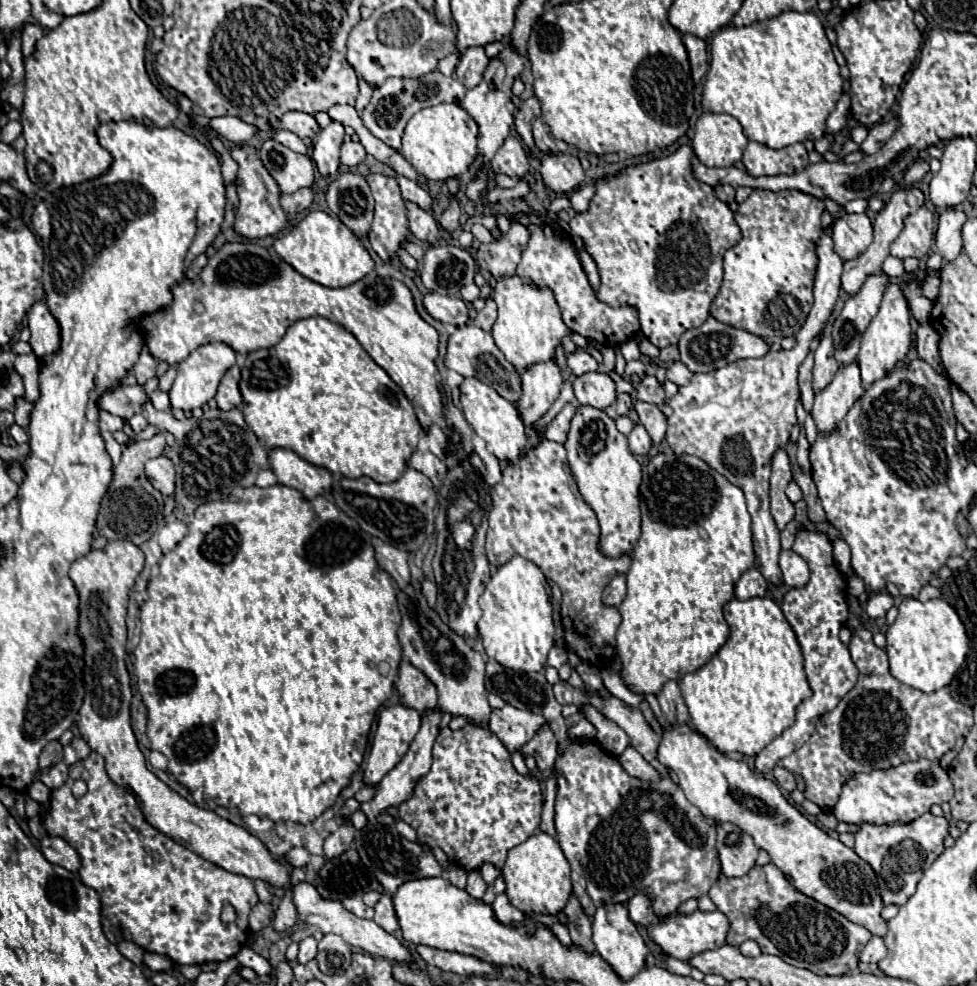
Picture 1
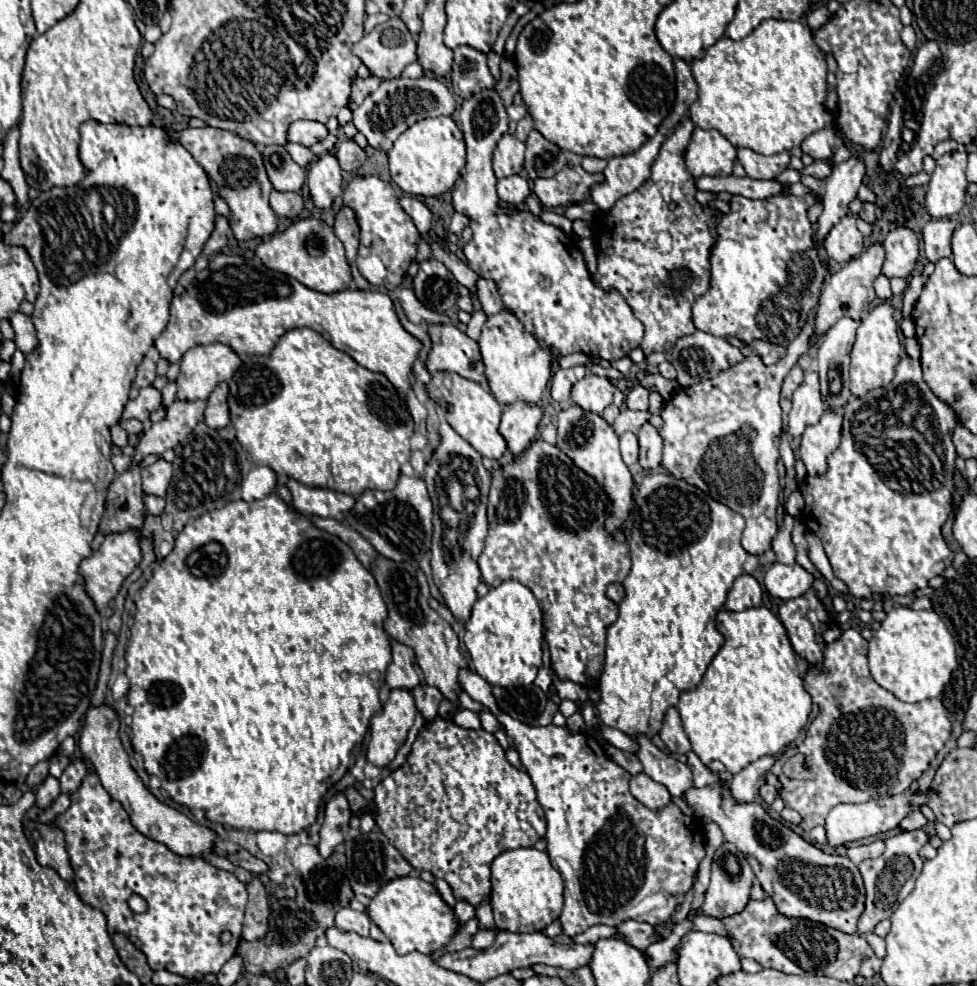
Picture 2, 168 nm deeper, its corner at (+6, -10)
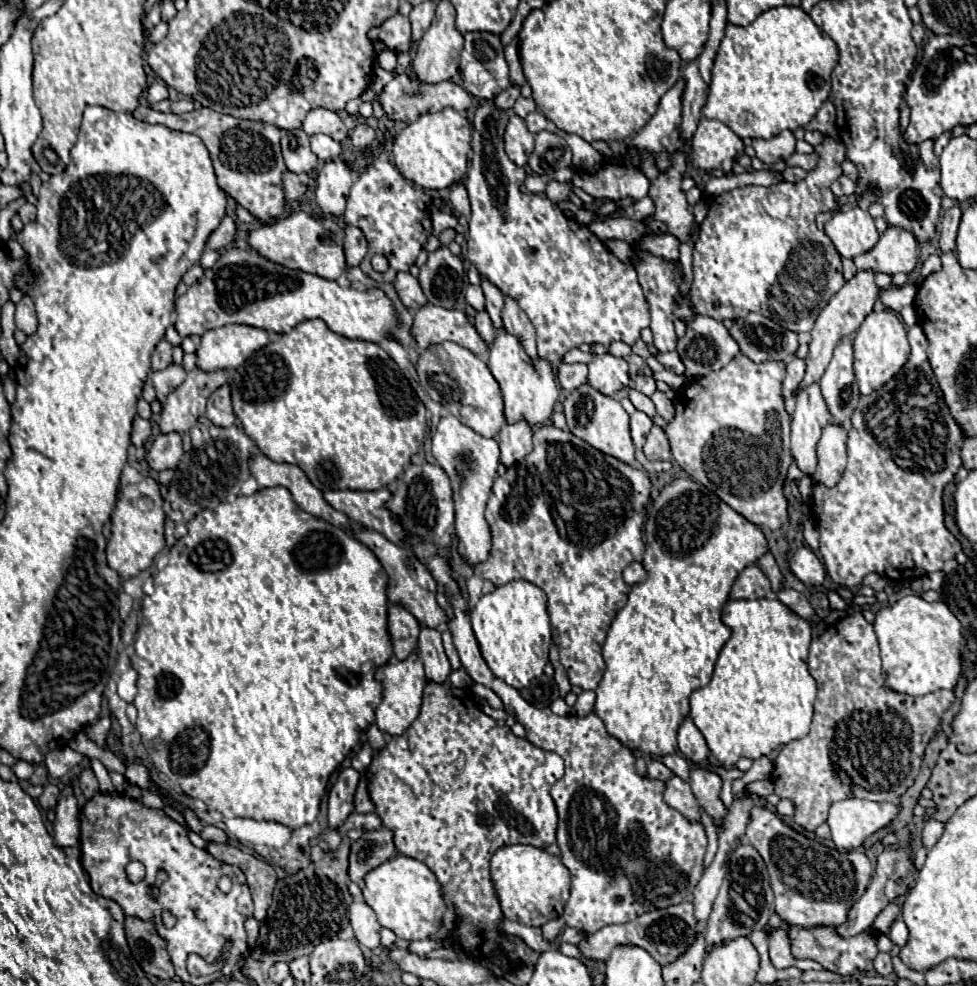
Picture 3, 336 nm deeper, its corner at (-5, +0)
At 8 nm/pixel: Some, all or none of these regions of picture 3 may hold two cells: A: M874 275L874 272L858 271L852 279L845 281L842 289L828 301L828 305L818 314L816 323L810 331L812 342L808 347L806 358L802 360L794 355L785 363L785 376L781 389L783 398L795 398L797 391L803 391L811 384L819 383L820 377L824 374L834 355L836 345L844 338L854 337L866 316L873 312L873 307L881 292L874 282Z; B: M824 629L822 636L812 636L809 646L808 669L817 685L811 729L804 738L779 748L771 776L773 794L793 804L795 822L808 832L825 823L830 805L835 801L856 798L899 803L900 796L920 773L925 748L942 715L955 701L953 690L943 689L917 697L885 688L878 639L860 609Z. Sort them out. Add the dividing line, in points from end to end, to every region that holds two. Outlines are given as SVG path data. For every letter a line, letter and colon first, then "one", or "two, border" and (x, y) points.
A: two, border (803, 360), (805, 372), (797, 385), (797, 390)
B: one

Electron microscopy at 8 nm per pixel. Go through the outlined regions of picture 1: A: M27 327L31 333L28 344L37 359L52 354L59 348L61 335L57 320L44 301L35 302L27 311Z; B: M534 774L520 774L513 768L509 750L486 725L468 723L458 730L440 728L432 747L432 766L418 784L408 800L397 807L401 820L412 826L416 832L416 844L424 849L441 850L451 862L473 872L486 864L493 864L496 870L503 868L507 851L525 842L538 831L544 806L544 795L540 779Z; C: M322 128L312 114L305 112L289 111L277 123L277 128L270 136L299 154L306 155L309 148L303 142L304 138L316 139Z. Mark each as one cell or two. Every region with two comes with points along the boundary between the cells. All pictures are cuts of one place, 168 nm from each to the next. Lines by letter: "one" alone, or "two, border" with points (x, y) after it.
A: one
B: one
C: two, border (277, 128), (292, 131), (302, 139)

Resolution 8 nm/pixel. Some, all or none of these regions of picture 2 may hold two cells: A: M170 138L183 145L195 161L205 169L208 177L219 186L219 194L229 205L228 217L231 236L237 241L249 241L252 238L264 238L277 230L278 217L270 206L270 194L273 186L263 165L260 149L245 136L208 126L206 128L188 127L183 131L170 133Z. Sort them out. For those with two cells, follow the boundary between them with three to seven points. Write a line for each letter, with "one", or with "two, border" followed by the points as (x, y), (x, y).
A: one

